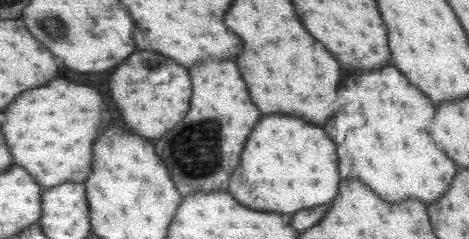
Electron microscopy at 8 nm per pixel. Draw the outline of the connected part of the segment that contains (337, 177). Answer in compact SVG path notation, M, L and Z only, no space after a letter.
M263 116L263 122L255 126L255 134L249 136L251 142L247 142L247 150L243 150L243 160L239 170L235 170L235 178L231 178L231 186L227 186L227 192L235 194L243 206L251 206L251 210L263 210L263 212L277 212L281 214L293 214L303 208L313 208L320 204L331 203L338 194L341 184L341 174L337 170L337 154L335 144L325 136L325 132L301 118L295 116Z

